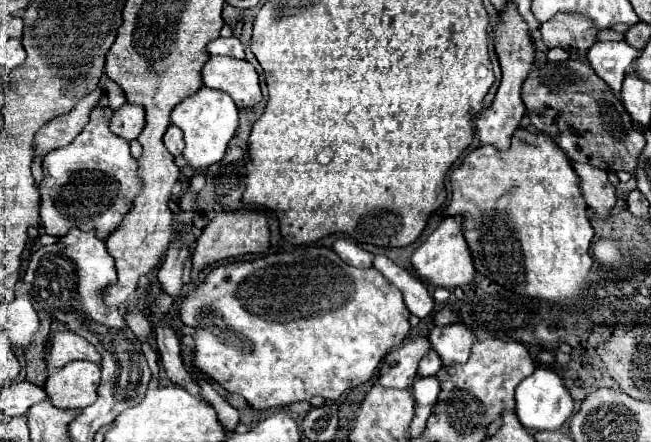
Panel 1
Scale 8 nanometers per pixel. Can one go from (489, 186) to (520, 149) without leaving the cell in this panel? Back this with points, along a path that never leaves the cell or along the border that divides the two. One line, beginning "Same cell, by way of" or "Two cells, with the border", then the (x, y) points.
Same cell, by way of (508, 173)

